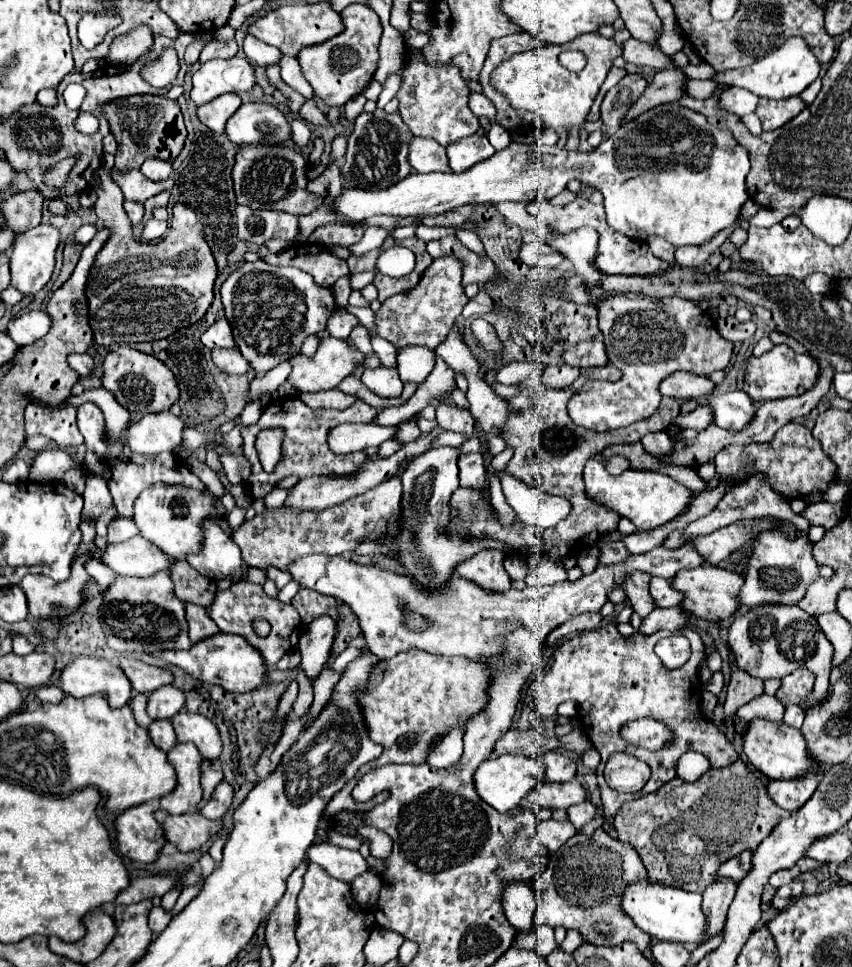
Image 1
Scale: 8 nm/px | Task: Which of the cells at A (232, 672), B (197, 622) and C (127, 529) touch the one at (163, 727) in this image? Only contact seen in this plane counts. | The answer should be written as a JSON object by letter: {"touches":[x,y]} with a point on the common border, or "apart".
{"A":"apart","B":"apart","C":"apart"}

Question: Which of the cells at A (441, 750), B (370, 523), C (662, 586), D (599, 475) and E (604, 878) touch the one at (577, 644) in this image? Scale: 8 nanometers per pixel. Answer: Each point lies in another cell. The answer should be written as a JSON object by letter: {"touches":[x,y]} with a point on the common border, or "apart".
{"A":"apart","B":"apart","C":"apart","D":"apart","E":{"touches":[589,835]}}

